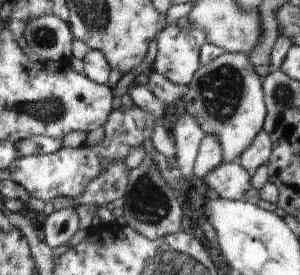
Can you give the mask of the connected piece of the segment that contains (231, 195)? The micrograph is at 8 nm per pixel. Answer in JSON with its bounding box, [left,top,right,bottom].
[205,160,252,199]

